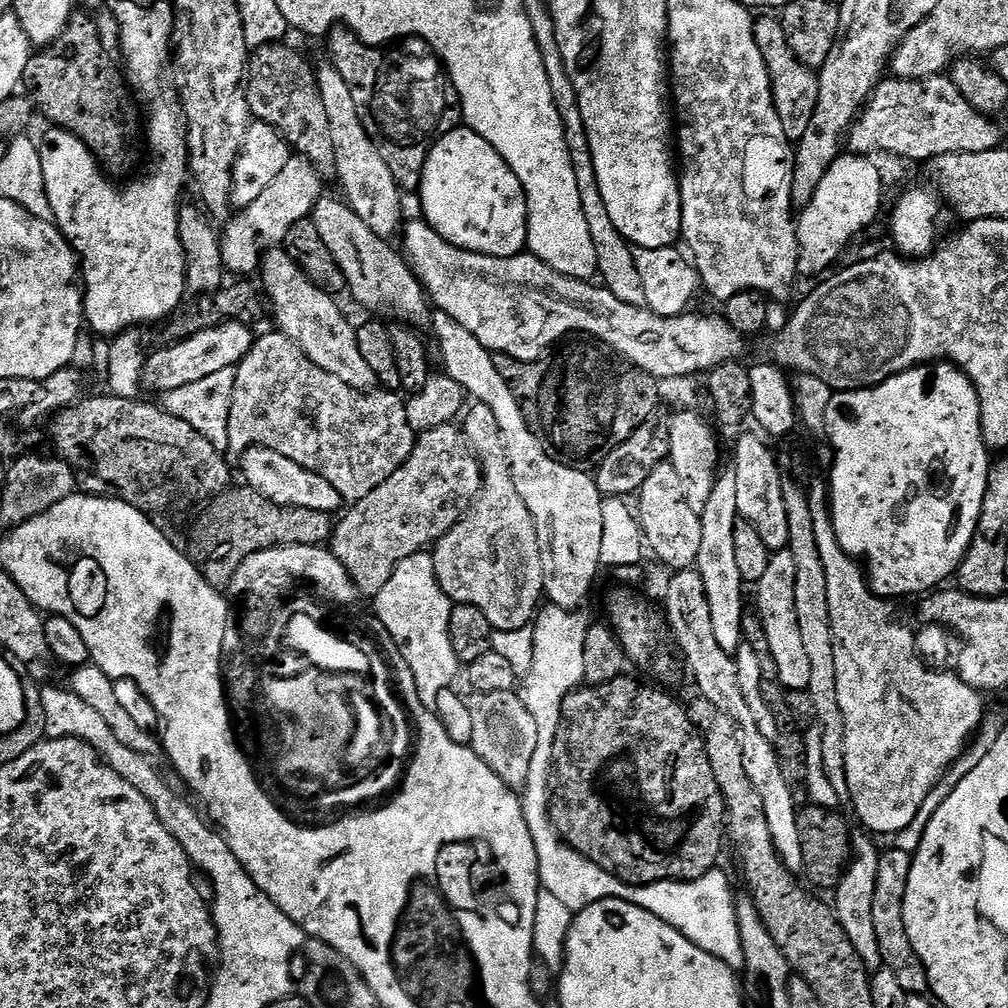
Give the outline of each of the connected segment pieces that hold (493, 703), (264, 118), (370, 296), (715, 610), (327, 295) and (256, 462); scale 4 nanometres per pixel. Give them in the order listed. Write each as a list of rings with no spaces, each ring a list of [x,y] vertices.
[[[515,691],[486,692],[477,700],[480,701],[471,705],[474,724],[474,734],[470,745],[472,751],[476,752],[478,758],[482,758],[486,762],[486,766],[490,766],[490,770],[494,770],[494,774],[498,774],[498,778],[502,778],[502,782],[509,788],[523,789],[528,782],[532,759],[536,756],[536,723],[534,718],[530,718],[523,700]]]
[[[284,42],[265,44],[263,48],[255,49],[251,53],[246,77],[248,108],[256,120],[277,128],[293,153],[303,156],[315,168],[320,169],[321,173],[331,173],[336,166],[334,138],[330,134],[330,118],[326,118],[326,105],[322,103],[322,94],[319,86],[316,85],[316,72],[308,65],[308,60],[302,53],[295,52],[286,45],[287,43]]]
[[[321,197],[310,219],[342,270],[347,280],[348,294],[366,311],[372,312],[368,314],[375,314],[388,322],[396,322],[392,320],[401,316],[404,319],[401,321],[416,330],[424,330],[431,325],[433,309],[424,285],[416,279],[407,259],[397,249],[396,253],[385,237],[374,234],[374,230],[370,230],[370,226],[366,226],[366,222],[343,199]]]
[[[721,471],[717,475],[710,498],[699,513],[702,522],[702,550],[698,554],[695,567],[706,586],[706,602],[710,602],[710,623],[714,625],[714,639],[718,646],[729,654],[736,654],[745,643],[743,636],[744,591],[746,585],[738,574],[734,555],[734,526],[740,519],[738,510],[738,482],[735,471]]]
[[[280,250],[277,256],[263,261],[263,291],[272,295],[272,304],[276,307],[276,324],[279,331],[285,332],[289,338],[314,362],[314,366],[322,366],[326,374],[334,374],[359,392],[373,391],[377,386],[374,370],[362,359],[358,351],[358,338],[354,324],[344,317],[342,309],[336,305],[337,297],[331,292],[319,288],[306,273],[295,264],[287,251]]]
[[[250,448],[244,453],[242,463],[244,476],[248,479],[245,480],[247,487],[262,494],[262,498],[270,498],[270,502],[278,506],[322,510],[329,514],[339,513],[345,507],[346,501],[340,497],[338,490],[334,490],[334,486],[330,486],[330,482],[326,482],[326,478],[298,466],[298,462],[290,462],[290,458],[286,458],[286,454],[278,454],[278,450]]]

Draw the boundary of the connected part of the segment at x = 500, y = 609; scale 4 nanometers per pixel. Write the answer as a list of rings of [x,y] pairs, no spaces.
[[[476,402],[467,409],[467,416],[468,421],[462,424],[462,428],[468,437],[468,443],[473,445],[478,453],[478,459],[483,467],[484,490],[476,501],[474,510],[459,520],[441,540],[436,541],[431,555],[438,582],[445,594],[452,599],[453,605],[478,606],[478,610],[482,610],[482,614],[490,618],[493,630],[505,632],[527,628],[537,619],[538,609],[545,599],[544,567],[534,518],[530,510],[526,510],[526,502],[522,502],[514,486],[508,451],[504,445],[502,430],[498,428],[498,418],[494,418],[494,410],[490,410],[490,406]]]

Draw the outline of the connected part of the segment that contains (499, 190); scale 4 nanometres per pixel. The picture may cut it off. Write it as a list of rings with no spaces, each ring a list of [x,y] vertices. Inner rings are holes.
[[[461,126],[446,134],[437,144],[432,145],[430,154],[423,161],[424,174],[420,178],[418,194],[422,198],[424,219],[446,242],[467,252],[486,254],[494,258],[519,256],[528,243],[528,203],[518,182],[518,174],[474,129]]]

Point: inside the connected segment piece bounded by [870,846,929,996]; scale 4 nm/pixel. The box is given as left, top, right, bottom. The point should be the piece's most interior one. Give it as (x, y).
(888, 924)

